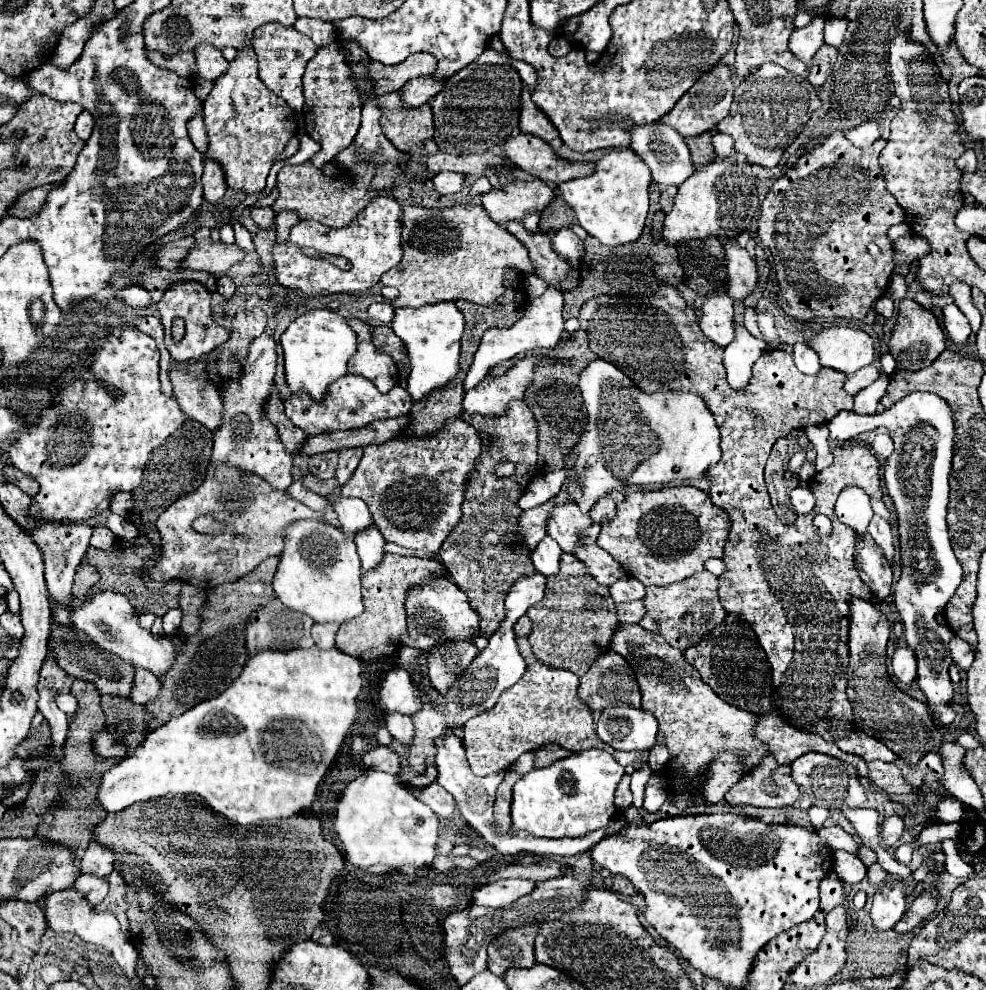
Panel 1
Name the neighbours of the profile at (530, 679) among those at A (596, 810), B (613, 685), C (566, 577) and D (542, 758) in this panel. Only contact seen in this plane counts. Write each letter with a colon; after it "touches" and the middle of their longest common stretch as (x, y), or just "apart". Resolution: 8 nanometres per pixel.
A: touches (588, 748)
B: touches (580, 698)
C: touches (547, 664)
D: touches (554, 744)

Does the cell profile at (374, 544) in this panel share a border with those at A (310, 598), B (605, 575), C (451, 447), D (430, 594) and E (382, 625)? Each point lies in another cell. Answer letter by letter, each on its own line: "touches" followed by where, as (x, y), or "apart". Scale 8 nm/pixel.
A: touches (357, 553)
B: apart
C: touches (380, 532)
D: apart
E: touches (376, 565)

